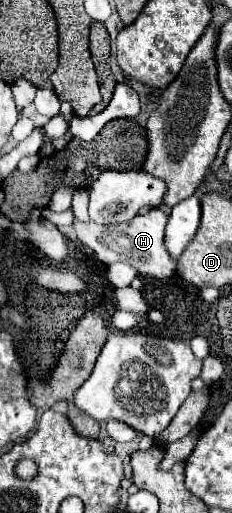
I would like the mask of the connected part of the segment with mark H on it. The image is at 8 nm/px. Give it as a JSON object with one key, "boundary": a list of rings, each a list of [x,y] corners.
{"boundary":[[[150,209],[146,215],[136,215],[128,223],[118,225],[98,225],[94,221],[80,223],[74,219],[72,227],[80,241],[84,241],[104,263],[126,261],[130,263],[140,275],[154,277],[154,279],[170,279],[176,273],[176,261],[168,255],[164,247],[164,227],[168,223],[168,215],[162,209]]]}

